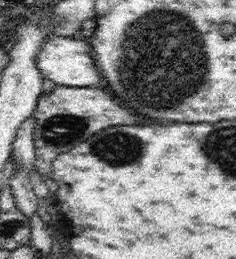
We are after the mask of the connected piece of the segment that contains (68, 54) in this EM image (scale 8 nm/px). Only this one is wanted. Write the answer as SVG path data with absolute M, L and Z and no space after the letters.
M54 35L50 37L40 47L40 51L36 55L36 65L44 78L68 88L87 88L98 83L102 77L89 40L80 35L72 37Z

